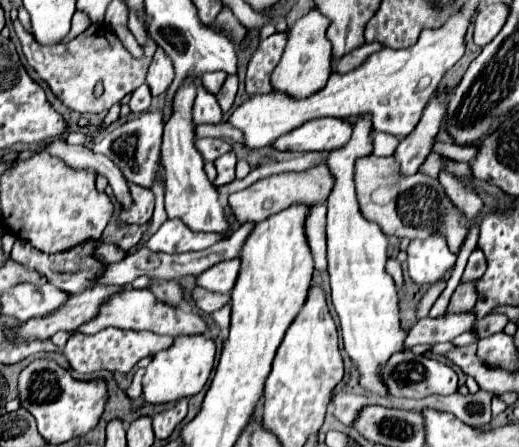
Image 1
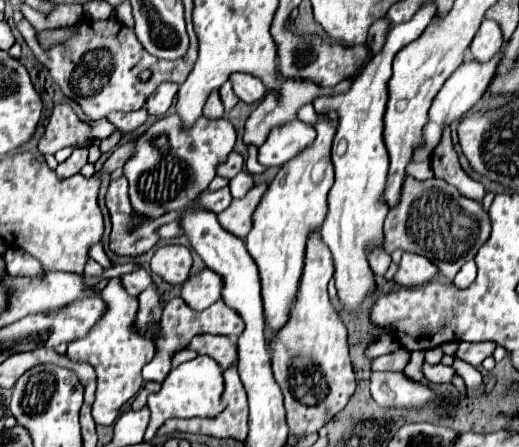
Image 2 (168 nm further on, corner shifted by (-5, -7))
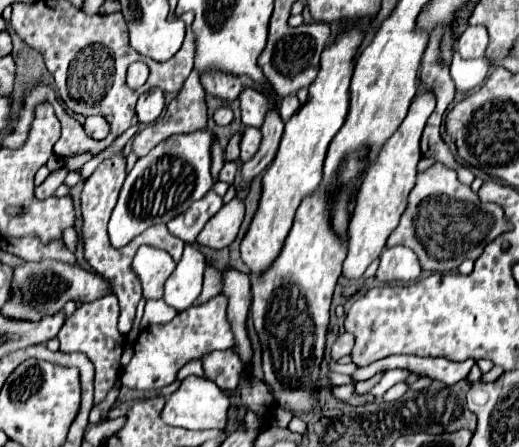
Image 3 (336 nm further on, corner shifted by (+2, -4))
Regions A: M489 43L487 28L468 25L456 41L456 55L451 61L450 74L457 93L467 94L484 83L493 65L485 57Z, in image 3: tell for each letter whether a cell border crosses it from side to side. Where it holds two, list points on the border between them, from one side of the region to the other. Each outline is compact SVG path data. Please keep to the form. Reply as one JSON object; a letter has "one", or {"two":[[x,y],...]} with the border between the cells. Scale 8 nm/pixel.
{"A":{"two":[[456,54],[464,59],[484,57]]}}

